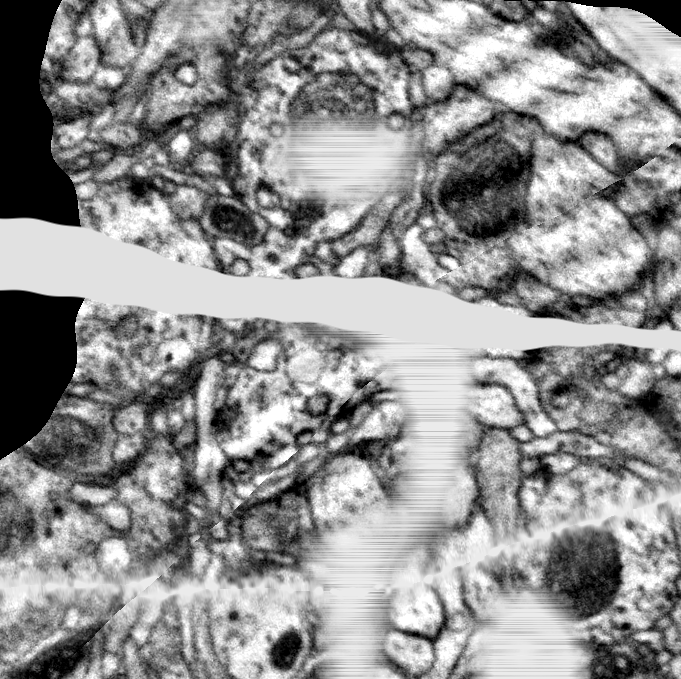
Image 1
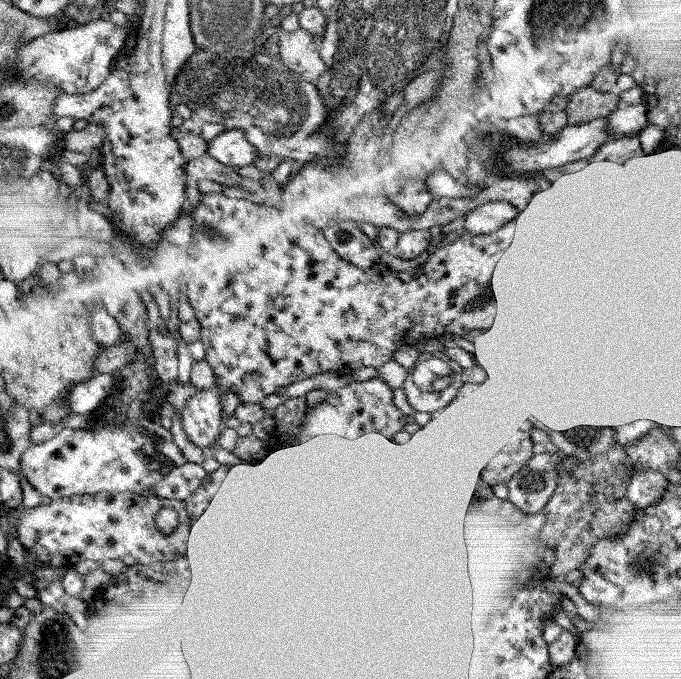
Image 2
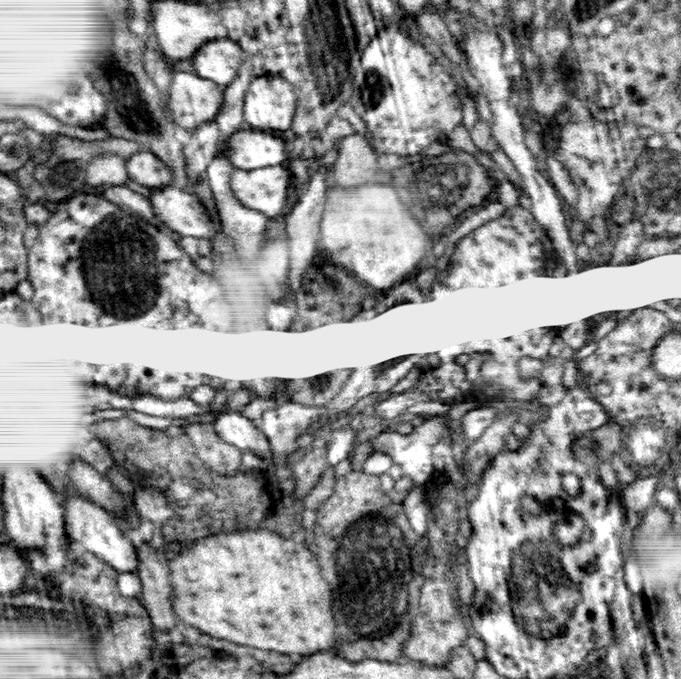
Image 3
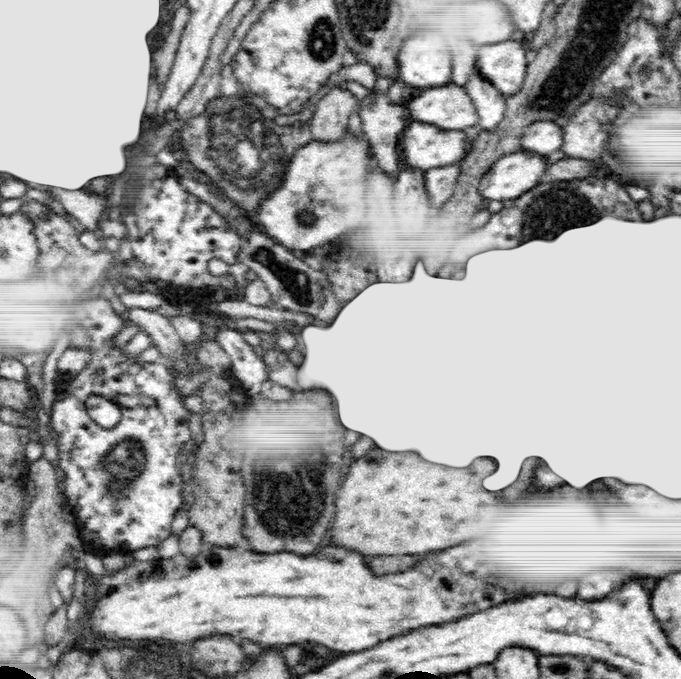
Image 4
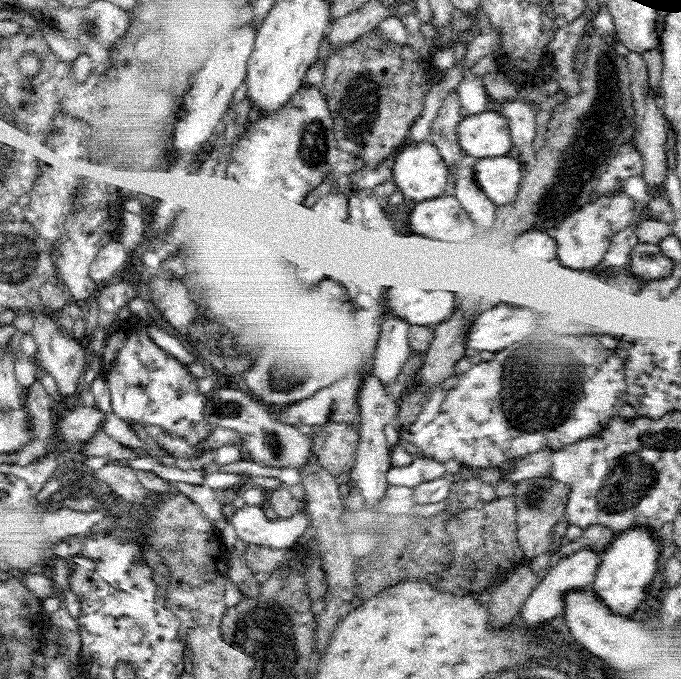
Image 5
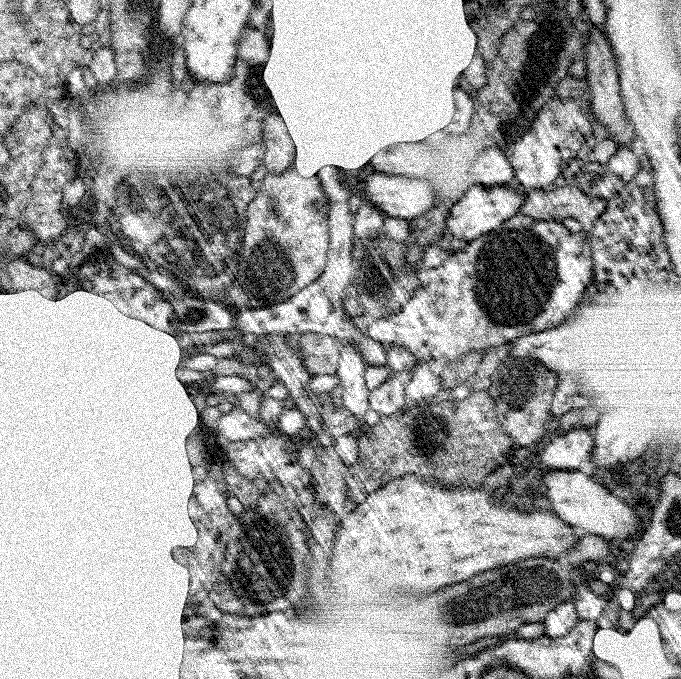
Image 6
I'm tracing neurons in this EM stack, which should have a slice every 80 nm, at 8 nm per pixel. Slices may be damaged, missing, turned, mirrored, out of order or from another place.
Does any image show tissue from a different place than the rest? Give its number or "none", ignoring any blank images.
2

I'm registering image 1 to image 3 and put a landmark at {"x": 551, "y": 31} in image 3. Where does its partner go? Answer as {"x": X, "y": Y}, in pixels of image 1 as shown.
{"x": 98, "y": 651}

